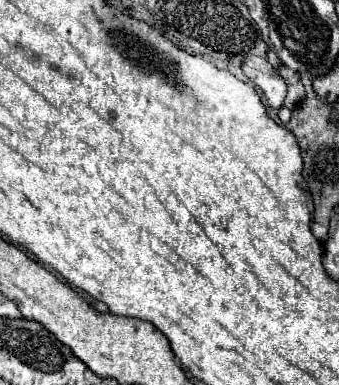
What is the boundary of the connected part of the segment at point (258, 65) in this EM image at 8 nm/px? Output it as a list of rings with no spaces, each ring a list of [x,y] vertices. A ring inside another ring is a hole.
[[[246,56],[242,70],[244,70],[246,78],[256,88],[262,90],[270,108],[276,108],[276,110],[282,108],[282,102],[286,98],[286,84],[280,78],[278,70],[268,64],[268,60],[264,60],[260,56]]]

